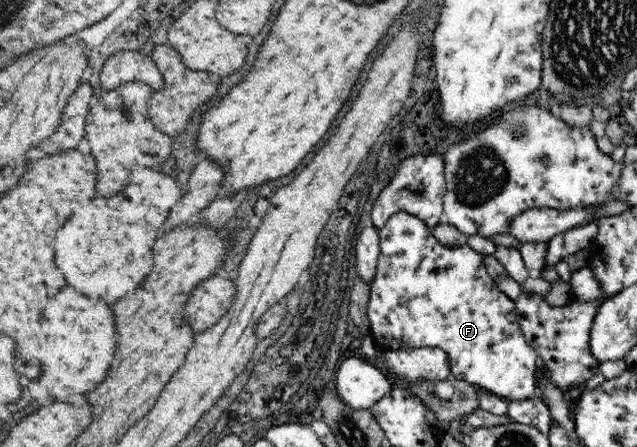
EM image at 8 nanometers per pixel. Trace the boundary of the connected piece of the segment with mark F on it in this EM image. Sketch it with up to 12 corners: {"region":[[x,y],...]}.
{"region":[[396,212],[368,319],[382,350],[537,398],[537,353],[482,255]]}

